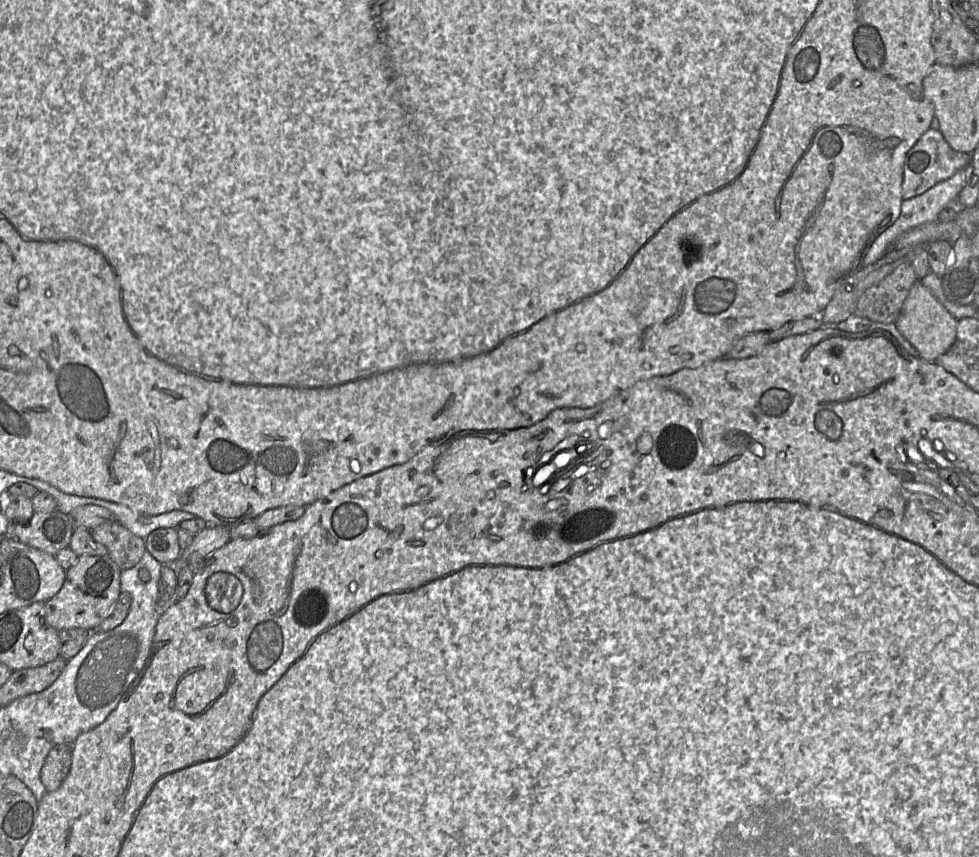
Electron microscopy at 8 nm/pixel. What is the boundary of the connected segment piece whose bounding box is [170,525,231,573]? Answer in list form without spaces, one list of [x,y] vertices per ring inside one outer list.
[[[207,525],[199,533],[194,535],[192,544],[182,550],[180,557],[170,566],[173,566],[177,573],[182,567],[188,566],[188,558],[193,553],[198,553],[205,557],[230,540],[230,527],[223,525]]]

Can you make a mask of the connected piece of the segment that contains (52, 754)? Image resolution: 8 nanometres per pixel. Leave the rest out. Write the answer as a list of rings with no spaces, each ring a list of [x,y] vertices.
[[[56,745],[47,755],[41,769],[41,781],[47,792],[57,790],[68,775],[72,763],[72,746]]]

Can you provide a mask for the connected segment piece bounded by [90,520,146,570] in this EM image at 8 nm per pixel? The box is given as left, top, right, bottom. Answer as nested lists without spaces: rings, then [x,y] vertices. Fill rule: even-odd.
[[[108,521],[90,530],[92,538],[103,544],[109,557],[120,570],[130,569],[138,564],[146,551],[144,539],[134,535],[118,521]]]

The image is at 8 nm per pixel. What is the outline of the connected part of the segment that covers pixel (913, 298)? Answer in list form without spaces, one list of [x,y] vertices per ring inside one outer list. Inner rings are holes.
[[[918,280],[910,289],[895,325],[903,337],[918,351],[920,358],[934,362],[940,355],[946,353],[954,343],[957,322],[958,320],[921,283],[921,280]]]

